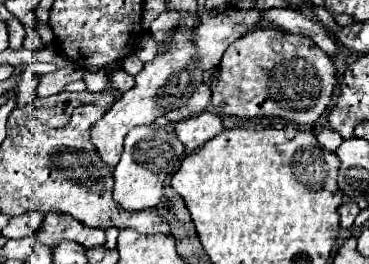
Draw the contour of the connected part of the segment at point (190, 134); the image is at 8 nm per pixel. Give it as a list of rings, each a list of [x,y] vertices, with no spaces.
[[[202,112],[198,116],[192,116],[188,120],[176,122],[176,136],[184,144],[186,152],[200,148],[208,140],[212,140],[222,130],[222,122],[212,112]]]

